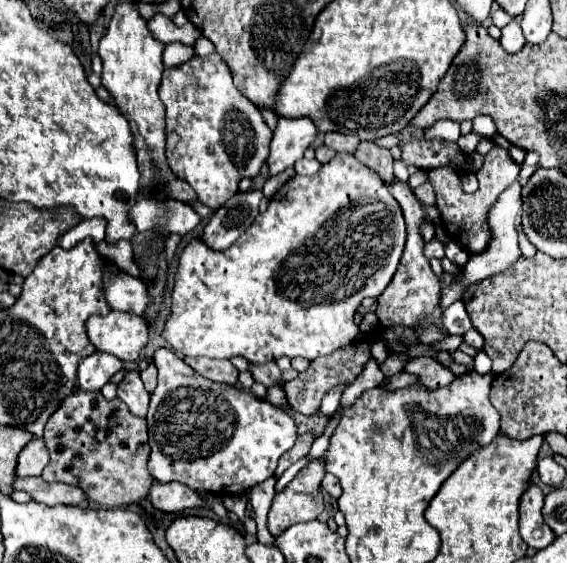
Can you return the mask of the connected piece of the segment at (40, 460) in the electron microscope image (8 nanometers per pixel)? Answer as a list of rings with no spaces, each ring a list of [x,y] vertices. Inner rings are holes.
[[[34,438],[22,448],[18,456],[16,476],[40,476],[46,464],[48,464],[48,450],[44,450],[42,438]]]

